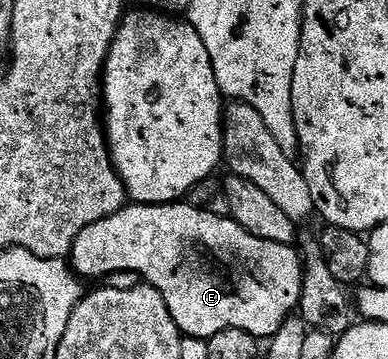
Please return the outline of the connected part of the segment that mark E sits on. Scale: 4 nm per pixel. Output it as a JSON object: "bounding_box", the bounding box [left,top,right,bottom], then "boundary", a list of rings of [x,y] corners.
{"bounding_box":[68,203,302,339],"boundary":[[[171,203],[169,205],[127,204],[125,209],[116,211],[116,215],[108,215],[104,219],[100,219],[100,223],[92,223],[92,227],[84,227],[84,231],[80,231],[80,235],[76,235],[76,243],[70,248],[68,261],[73,272],[82,279],[87,279],[86,277],[106,279],[112,273],[137,273],[145,284],[151,285],[156,291],[160,291],[160,295],[164,295],[164,303],[168,303],[168,311],[172,311],[172,319],[176,319],[176,327],[186,337],[208,339],[225,329],[239,329],[240,331],[248,331],[253,337],[259,339],[271,339],[297,310],[302,290],[302,257],[294,245],[272,243],[268,239],[260,239],[256,235],[244,231],[244,227],[240,227],[240,223],[236,223],[233,217],[221,218],[210,213],[207,208],[197,209],[196,206],[185,203]]]}

